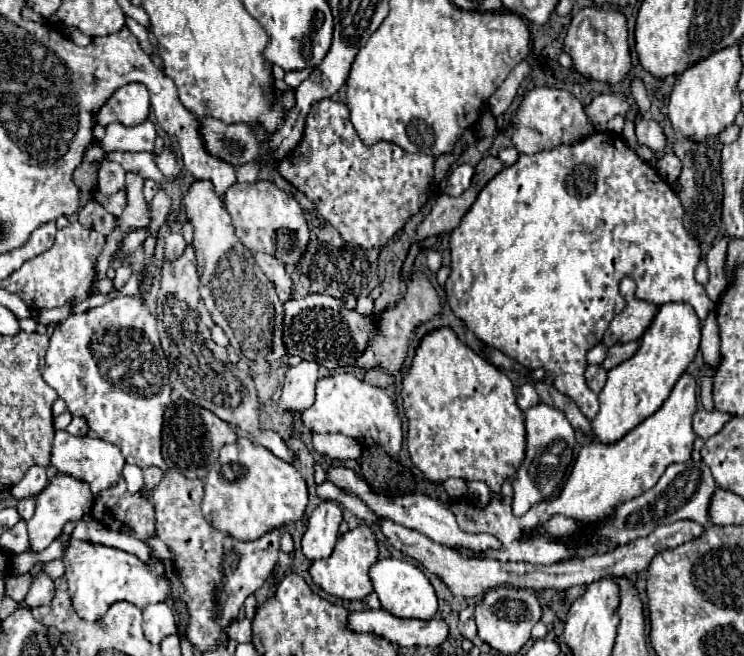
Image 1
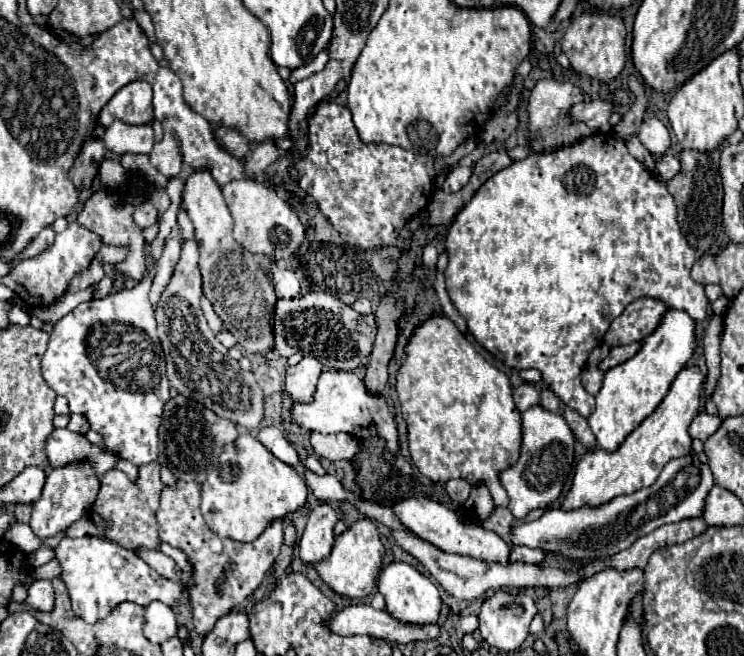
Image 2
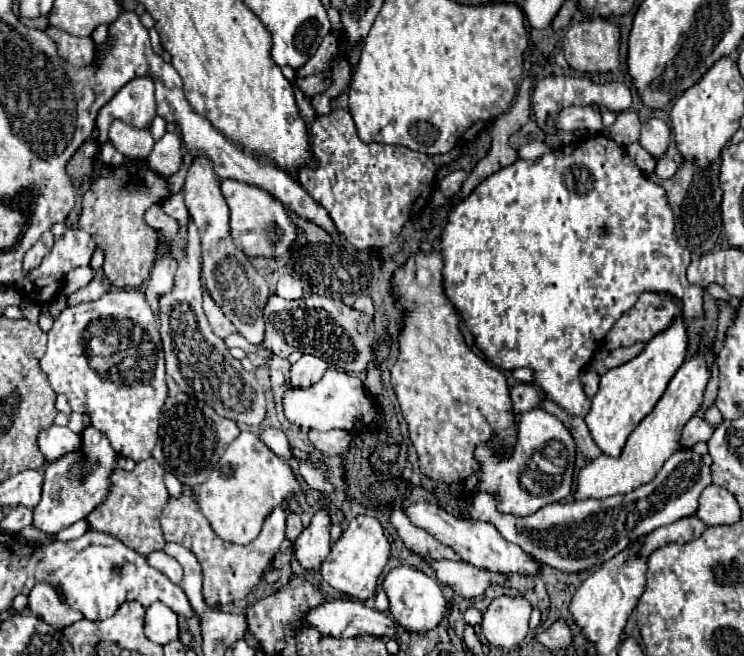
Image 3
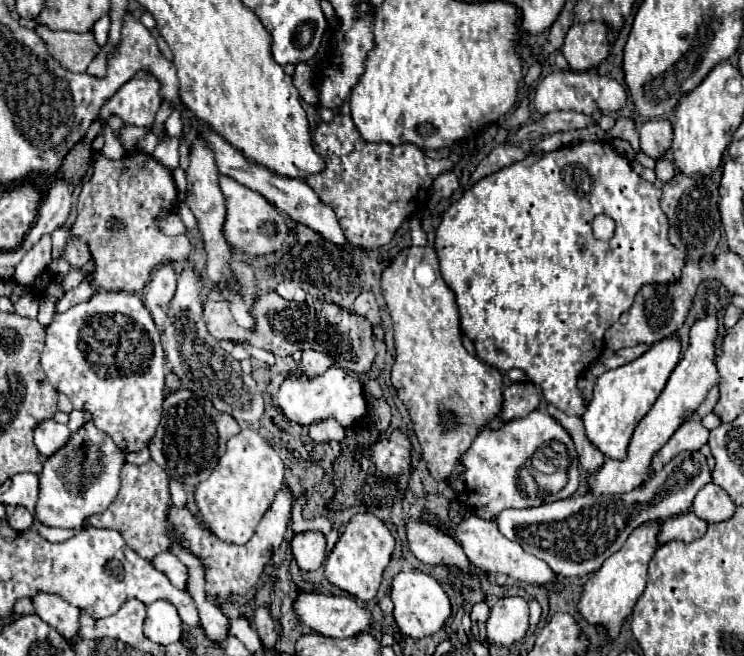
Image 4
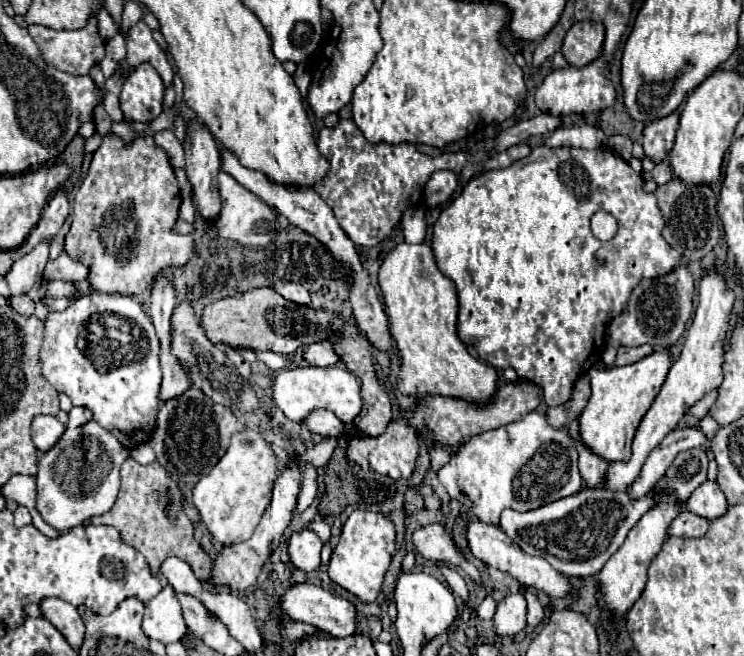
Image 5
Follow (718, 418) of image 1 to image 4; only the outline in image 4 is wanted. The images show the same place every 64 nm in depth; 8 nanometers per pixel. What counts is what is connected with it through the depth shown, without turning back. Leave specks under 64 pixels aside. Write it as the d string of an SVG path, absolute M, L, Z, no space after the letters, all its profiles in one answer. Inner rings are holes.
M688 420L684 422L676 434L668 440L668 444L660 450L660 454L656 454L656 458L652 460L652 470L660 470L660 466L664 466L668 460L672 460L676 454L680 454L682 450L698 450L702 444L706 444L710 438L710 432L702 426L700 420Z

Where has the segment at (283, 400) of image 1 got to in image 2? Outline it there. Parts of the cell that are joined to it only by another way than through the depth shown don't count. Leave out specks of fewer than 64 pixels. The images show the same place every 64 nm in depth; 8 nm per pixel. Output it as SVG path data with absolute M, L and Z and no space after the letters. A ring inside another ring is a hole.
M312 356L302 358L302 362L296 366L290 366L286 370L286 386L284 386L288 398L292 402L310 404L314 398L320 372L322 372L322 364Z

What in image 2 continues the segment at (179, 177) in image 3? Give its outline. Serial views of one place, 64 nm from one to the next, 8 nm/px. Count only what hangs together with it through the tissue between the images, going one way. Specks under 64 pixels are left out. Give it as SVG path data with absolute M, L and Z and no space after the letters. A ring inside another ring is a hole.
M180 178L168 180L166 192L172 198L172 204L168 212L164 212L160 232L150 246L152 262L148 264L144 278L136 286L124 288L114 296L76 306L54 324L48 350L42 358L42 376L46 384L68 400L70 412L86 416L90 428L104 438L108 450L136 466L158 462L158 428L164 404L170 400L164 352L156 334L156 318L148 292L164 240L176 226L182 188L184 184Z

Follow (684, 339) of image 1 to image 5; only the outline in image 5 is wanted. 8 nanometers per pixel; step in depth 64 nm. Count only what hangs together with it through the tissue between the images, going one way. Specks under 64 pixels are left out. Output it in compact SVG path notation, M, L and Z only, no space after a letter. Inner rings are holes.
M660 348L652 352L650 356L622 368L610 368L610 370L596 370L592 368L588 372L592 382L592 396L588 400L588 406L580 414L580 438L582 442L602 458L616 462L626 462L630 458L630 444L634 438L634 432L652 406L656 394L660 392L666 374L672 366L672 354L670 348Z

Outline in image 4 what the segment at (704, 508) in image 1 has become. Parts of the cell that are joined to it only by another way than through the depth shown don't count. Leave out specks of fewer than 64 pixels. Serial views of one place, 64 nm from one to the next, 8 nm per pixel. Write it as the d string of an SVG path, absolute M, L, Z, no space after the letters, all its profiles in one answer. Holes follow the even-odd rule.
M680 452L674 456L662 470L658 470L648 482L638 486L636 490L628 494L608 494L608 496L594 496L594 494L584 494L584 496L574 496L574 498L564 498L558 502L550 502L538 508L528 508L528 510L506 510L496 516L498 530L512 542L520 542L520 546L544 560L556 574L562 576L586 576L590 572L596 572L606 558L610 558L614 552L622 548L622 544L628 540L630 532L634 532L642 524L654 524L654 522L666 522L678 514L690 512L694 498L702 486L710 482L710 468L706 464L706 458L700 452Z

